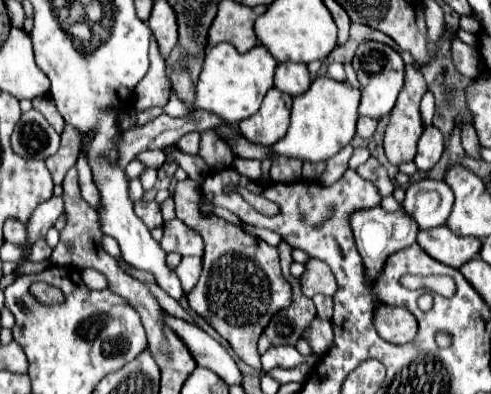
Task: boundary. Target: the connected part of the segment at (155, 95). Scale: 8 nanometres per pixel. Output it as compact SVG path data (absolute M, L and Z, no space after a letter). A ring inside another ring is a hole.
M152 38L152 42L150 42L150 70L144 76L144 80L136 86L136 92L134 92L134 108L136 110L146 110L150 106L160 106L160 108L166 106L172 92L170 92L170 84L166 80L164 68L166 68L164 58L160 56L158 44Z

